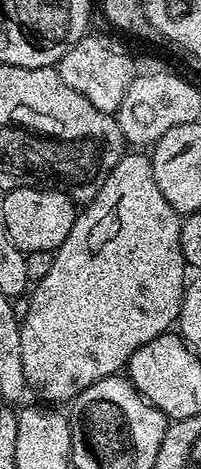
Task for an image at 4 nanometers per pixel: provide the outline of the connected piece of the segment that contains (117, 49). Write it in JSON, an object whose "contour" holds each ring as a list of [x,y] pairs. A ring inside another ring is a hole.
{"contour":[[[86,34],[55,65],[59,78],[63,78],[71,90],[79,90],[79,94],[83,94],[87,102],[95,106],[95,110],[110,114],[116,113],[123,102],[123,94],[127,94],[127,86],[131,86],[135,75],[132,54],[120,44],[122,41],[116,35],[113,36]]]}

